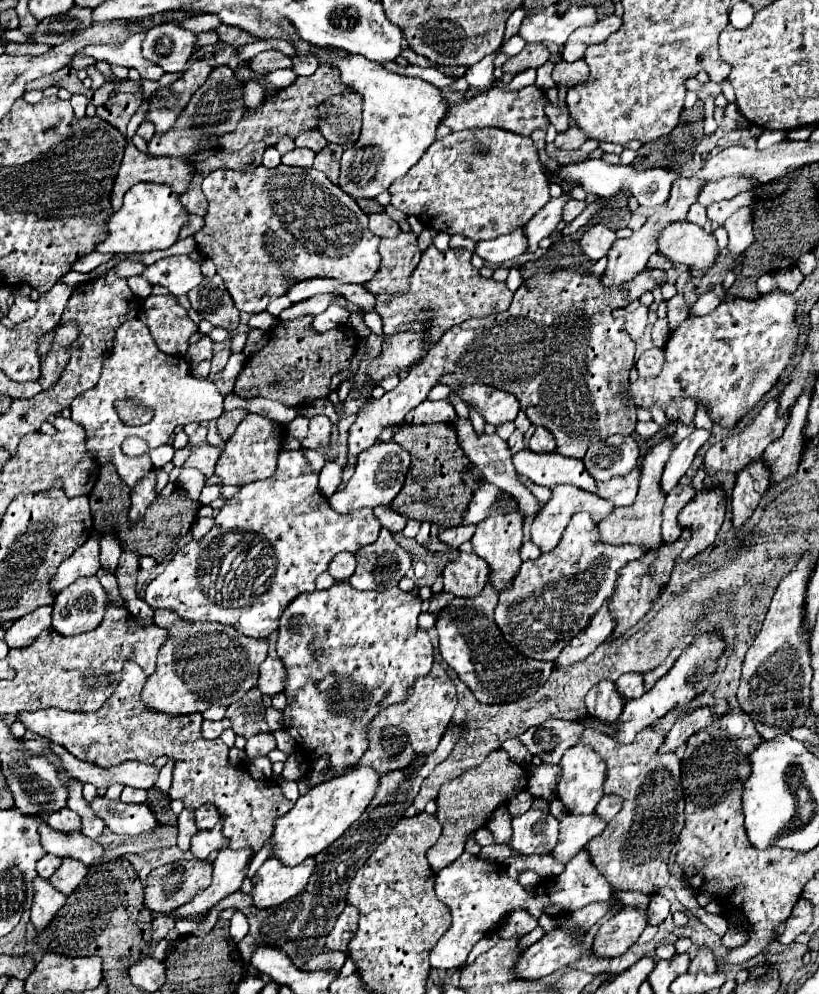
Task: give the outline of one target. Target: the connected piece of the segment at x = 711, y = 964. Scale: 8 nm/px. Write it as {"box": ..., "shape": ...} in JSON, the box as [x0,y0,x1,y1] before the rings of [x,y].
{"box":[691,948,717,972],"shape":[[[699,948],[699,952],[697,952],[697,956],[695,956],[695,960],[693,960],[691,966],[697,966],[697,970],[703,970],[703,972],[713,972],[713,970],[717,970],[715,960],[713,960],[709,948]]]}

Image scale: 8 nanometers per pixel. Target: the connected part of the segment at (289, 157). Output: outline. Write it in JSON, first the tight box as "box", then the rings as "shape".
{"box":[281,148,313,168],"shape":[[[295,148],[287,154],[283,154],[281,162],[287,166],[299,166],[299,168],[309,168],[313,164],[313,150],[309,148]]]}

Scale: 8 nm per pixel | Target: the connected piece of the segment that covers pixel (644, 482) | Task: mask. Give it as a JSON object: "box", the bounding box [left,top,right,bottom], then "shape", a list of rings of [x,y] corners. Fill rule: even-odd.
{"box":[599,436,675,548],"shape":[[[665,436],[657,446],[653,446],[641,460],[641,476],[639,476],[639,492],[633,504],[625,508],[615,508],[609,516],[605,516],[599,522],[599,532],[601,540],[607,544],[643,544],[647,548],[657,548],[661,544],[661,508],[665,502],[665,492],[661,490],[661,474],[663,468],[675,450],[675,440],[673,436]]]}

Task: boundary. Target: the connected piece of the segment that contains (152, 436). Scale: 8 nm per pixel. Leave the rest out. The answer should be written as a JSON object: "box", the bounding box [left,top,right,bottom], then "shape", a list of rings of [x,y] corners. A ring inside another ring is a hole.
{"box":[71,318,223,486],"shape":[[[139,318],[123,322],[115,332],[113,354],[103,364],[103,374],[95,388],[77,396],[71,404],[71,420],[81,424],[87,432],[87,448],[99,464],[113,462],[119,476],[127,486],[135,486],[143,476],[149,476],[153,462],[149,454],[127,456],[121,452],[121,444],[129,436],[139,436],[149,448],[167,444],[175,426],[185,426],[189,422],[203,422],[219,418],[223,412],[223,396],[213,382],[203,382],[189,374],[189,362],[185,356],[167,356],[155,346],[151,332],[141,324]],[[133,400],[143,408],[153,410],[151,422],[143,426],[127,426],[119,420],[117,402]]]}

